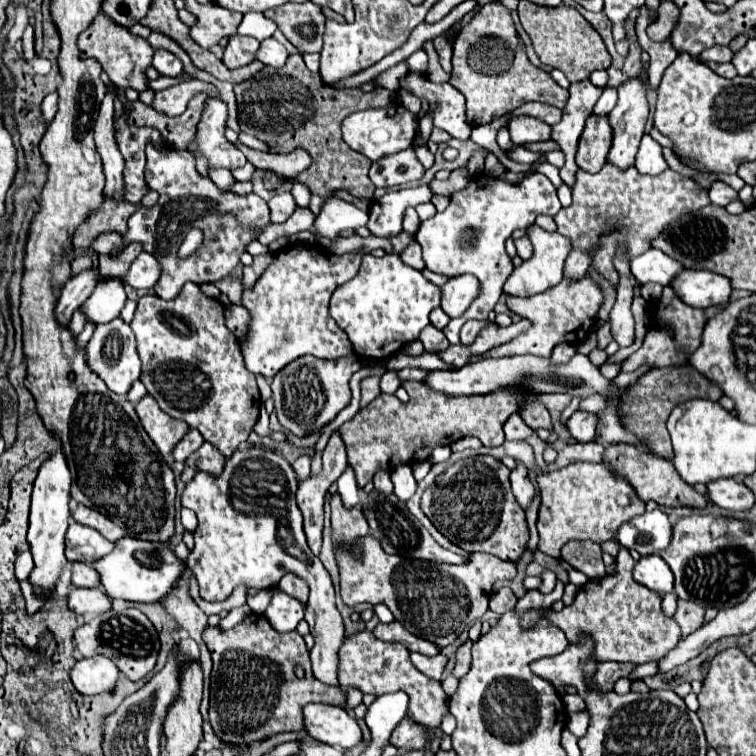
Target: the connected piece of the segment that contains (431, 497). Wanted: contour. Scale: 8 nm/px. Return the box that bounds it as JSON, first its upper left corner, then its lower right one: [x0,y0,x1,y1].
[424,456,528,562]

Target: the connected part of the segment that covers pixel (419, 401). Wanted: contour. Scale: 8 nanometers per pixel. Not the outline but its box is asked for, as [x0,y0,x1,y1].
[340,382,540,486]

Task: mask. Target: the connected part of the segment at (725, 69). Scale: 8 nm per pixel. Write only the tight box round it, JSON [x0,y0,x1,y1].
[708,62,738,78]

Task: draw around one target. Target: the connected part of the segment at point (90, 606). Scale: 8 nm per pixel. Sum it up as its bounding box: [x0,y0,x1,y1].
[68,588,112,616]

